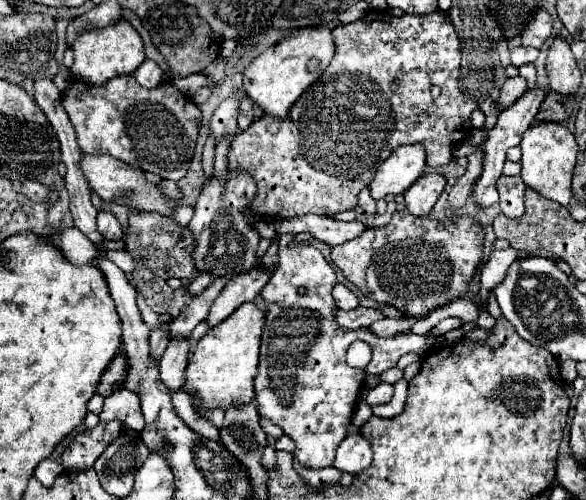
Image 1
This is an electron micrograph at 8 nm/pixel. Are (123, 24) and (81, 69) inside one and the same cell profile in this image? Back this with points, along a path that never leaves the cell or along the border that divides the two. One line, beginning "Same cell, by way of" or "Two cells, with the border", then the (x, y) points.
Same cell, by way of (97, 62)

